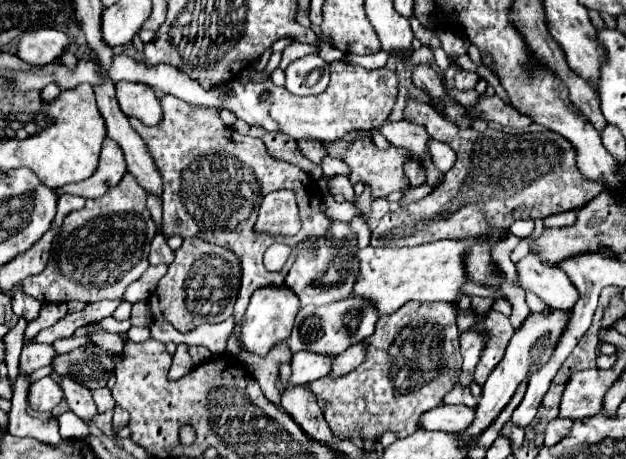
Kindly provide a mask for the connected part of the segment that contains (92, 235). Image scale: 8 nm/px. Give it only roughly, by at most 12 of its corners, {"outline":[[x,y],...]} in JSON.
{"outline":[[131,174],[65,216],[39,302],[117,300],[155,224]]}

